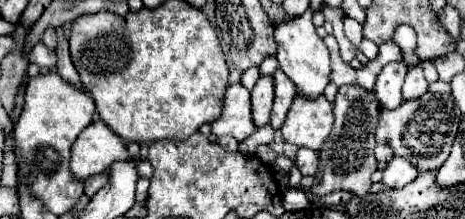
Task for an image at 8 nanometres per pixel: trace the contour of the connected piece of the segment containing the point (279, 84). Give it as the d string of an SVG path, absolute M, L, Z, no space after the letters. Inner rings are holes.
M276 69L276 73L274 73L274 83L276 83L276 99L274 99L270 123L272 123L272 127L280 129L294 97L298 95L298 89L294 83L290 83L290 77L286 77L280 69Z

